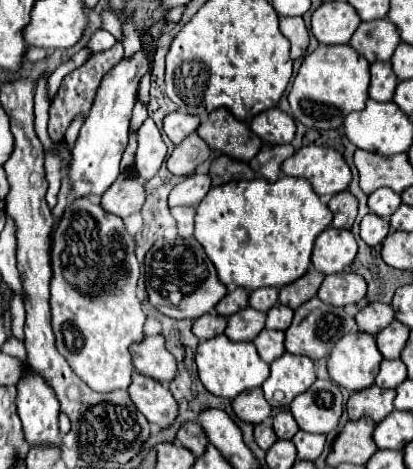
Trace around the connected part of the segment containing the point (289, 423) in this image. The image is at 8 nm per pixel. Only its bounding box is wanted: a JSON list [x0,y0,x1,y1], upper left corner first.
[273,411,299,439]

